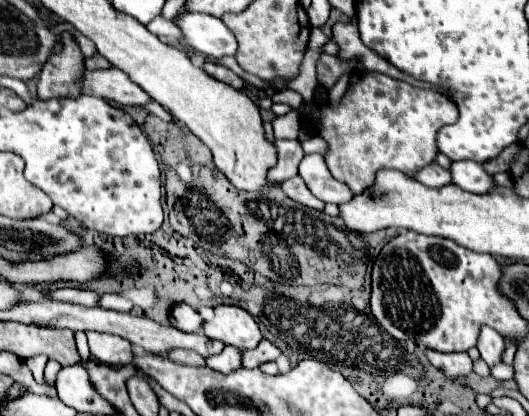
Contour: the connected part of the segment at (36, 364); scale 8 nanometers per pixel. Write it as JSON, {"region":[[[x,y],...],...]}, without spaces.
{"region":[[[33,356],[33,358],[27,360],[27,366],[29,366],[29,370],[33,372],[33,376],[39,384],[43,384],[43,368],[45,368],[47,360],[49,360],[47,356]]]}

